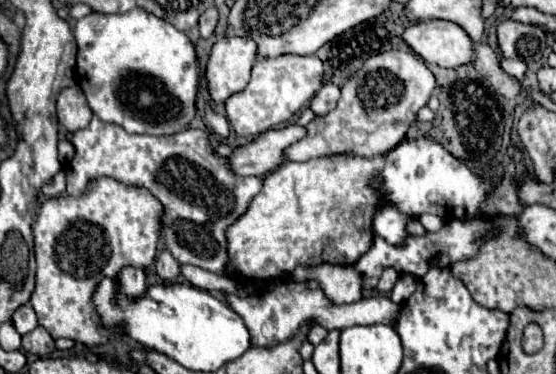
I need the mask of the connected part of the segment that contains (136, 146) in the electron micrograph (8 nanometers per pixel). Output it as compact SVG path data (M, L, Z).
M93 115L89 127L79 129L73 133L73 145L75 145L75 157L69 163L67 169L67 193L69 195L81 195L85 191L85 185L89 179L107 175L113 179L119 179L127 185L143 185L147 187L165 207L163 215L163 235L167 249L173 253L173 257L179 263L189 263L203 267L213 273L223 273L223 267L227 263L227 241L225 241L225 229L247 209L253 195L261 189L259 177L239 177L231 173L227 167L225 157L217 157L213 153L213 147L209 145L207 133L201 129L185 129L173 135L131 135L123 127L105 123L97 115Z

